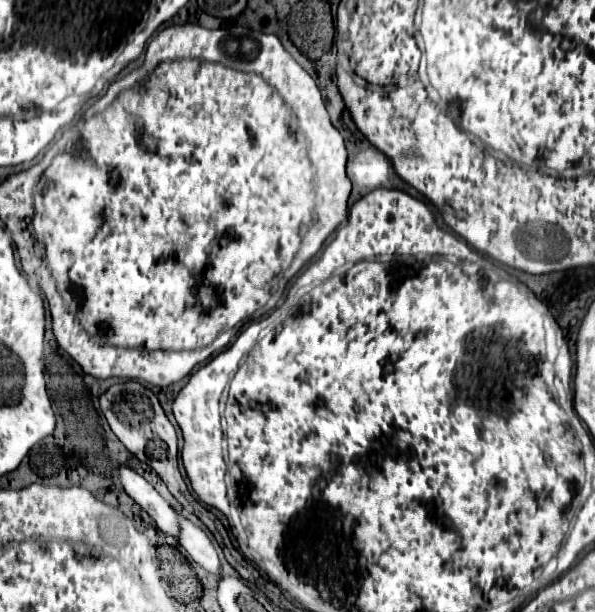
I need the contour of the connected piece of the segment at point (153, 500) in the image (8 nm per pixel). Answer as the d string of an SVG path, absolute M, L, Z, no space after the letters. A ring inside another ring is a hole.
M119 466L119 476L125 492L153 518L157 528L167 536L179 538L179 516L177 512L159 496L159 492L137 472L127 466Z

